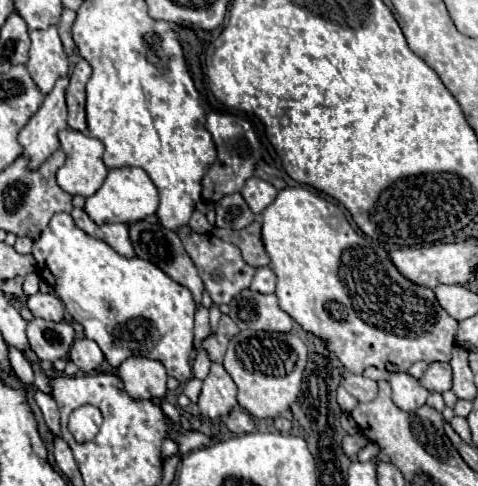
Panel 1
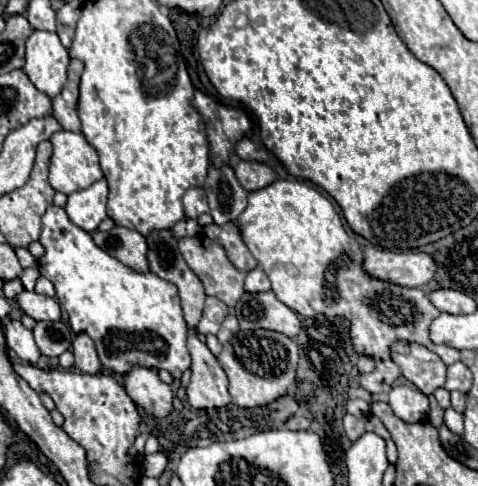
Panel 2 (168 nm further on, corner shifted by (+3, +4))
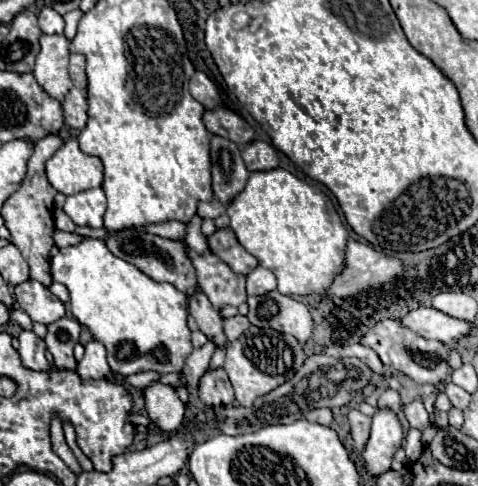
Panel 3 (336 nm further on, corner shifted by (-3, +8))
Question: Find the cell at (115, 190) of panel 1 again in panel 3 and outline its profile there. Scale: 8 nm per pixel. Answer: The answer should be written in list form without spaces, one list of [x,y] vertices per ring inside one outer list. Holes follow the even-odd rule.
[[[91,188],[73,196],[67,196],[65,214],[75,222],[75,226],[101,228],[105,214],[105,194],[103,188]]]

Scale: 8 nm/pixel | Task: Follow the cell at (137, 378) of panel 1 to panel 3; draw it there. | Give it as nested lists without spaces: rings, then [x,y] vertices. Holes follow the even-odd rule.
[[[159,382],[145,388],[145,410],[151,422],[155,422],[163,432],[177,430],[185,416],[185,404],[179,400],[177,392]]]

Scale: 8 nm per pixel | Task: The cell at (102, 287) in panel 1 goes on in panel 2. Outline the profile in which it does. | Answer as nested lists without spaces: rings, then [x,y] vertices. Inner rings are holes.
[[[49,206],[43,216],[43,232],[39,242],[45,248],[45,254],[39,258],[41,274],[47,276],[57,292],[59,304],[69,314],[69,324],[75,334],[85,332],[93,338],[97,346],[99,360],[103,368],[125,374],[131,366],[147,366],[147,368],[165,368],[173,374],[173,378],[181,378],[181,374],[191,366],[191,356],[185,346],[187,340],[187,324],[183,318],[183,310],[179,304],[179,292],[175,284],[169,284],[167,280],[159,278],[157,274],[149,272],[137,272],[125,264],[121,264],[117,258],[109,256],[105,250],[95,246],[91,236],[77,228],[67,212],[59,206]]]

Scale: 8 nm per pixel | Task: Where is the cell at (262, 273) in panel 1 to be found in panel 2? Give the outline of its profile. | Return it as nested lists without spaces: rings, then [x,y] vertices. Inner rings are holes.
[[[257,266],[253,268],[251,272],[247,272],[247,278],[245,278],[245,290],[247,292],[267,292],[271,290],[271,282],[267,278],[267,274]]]

